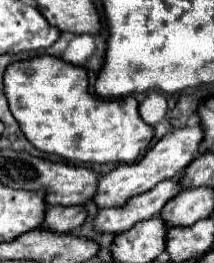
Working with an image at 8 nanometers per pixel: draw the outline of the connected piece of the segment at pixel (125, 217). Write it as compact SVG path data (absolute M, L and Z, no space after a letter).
M165 180L157 184L153 190L145 194L137 194L129 198L123 206L119 208L103 208L99 210L95 218L95 228L101 232L123 232L129 230L133 224L159 216L161 208L175 198L181 192L181 182L175 180Z

